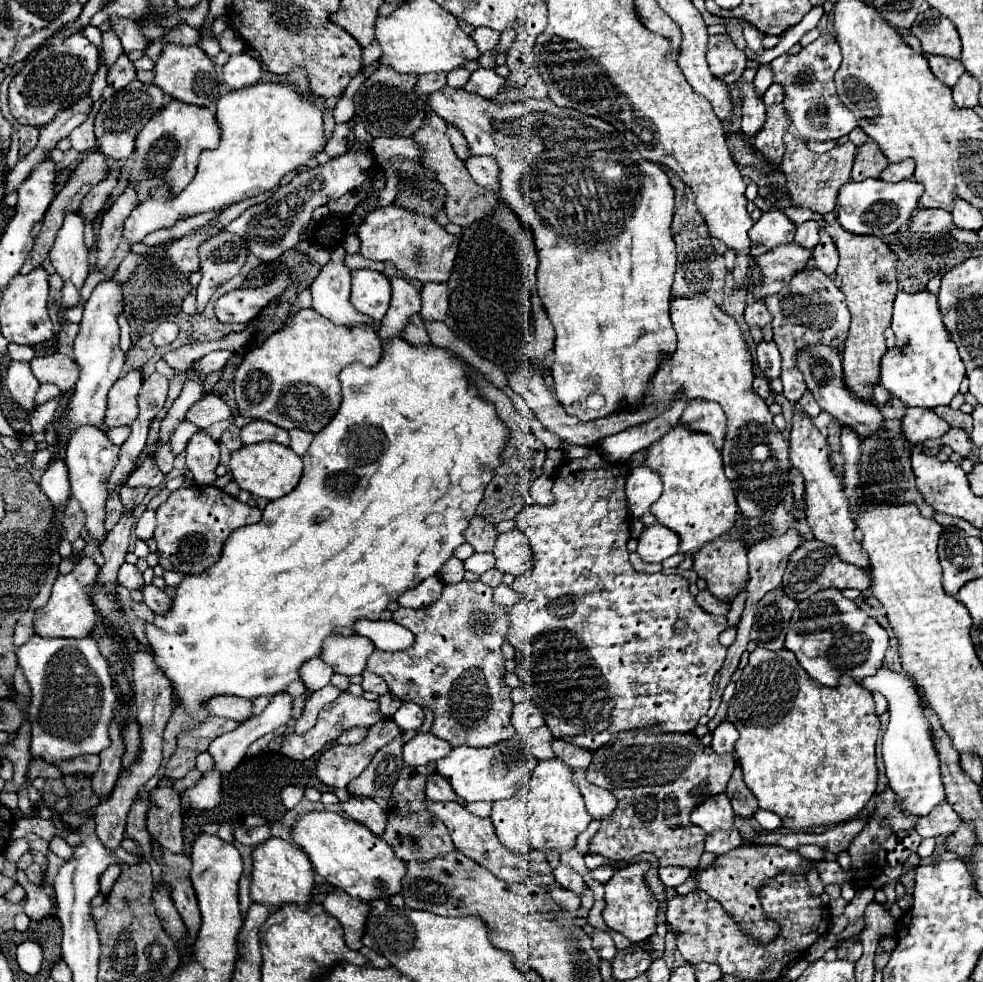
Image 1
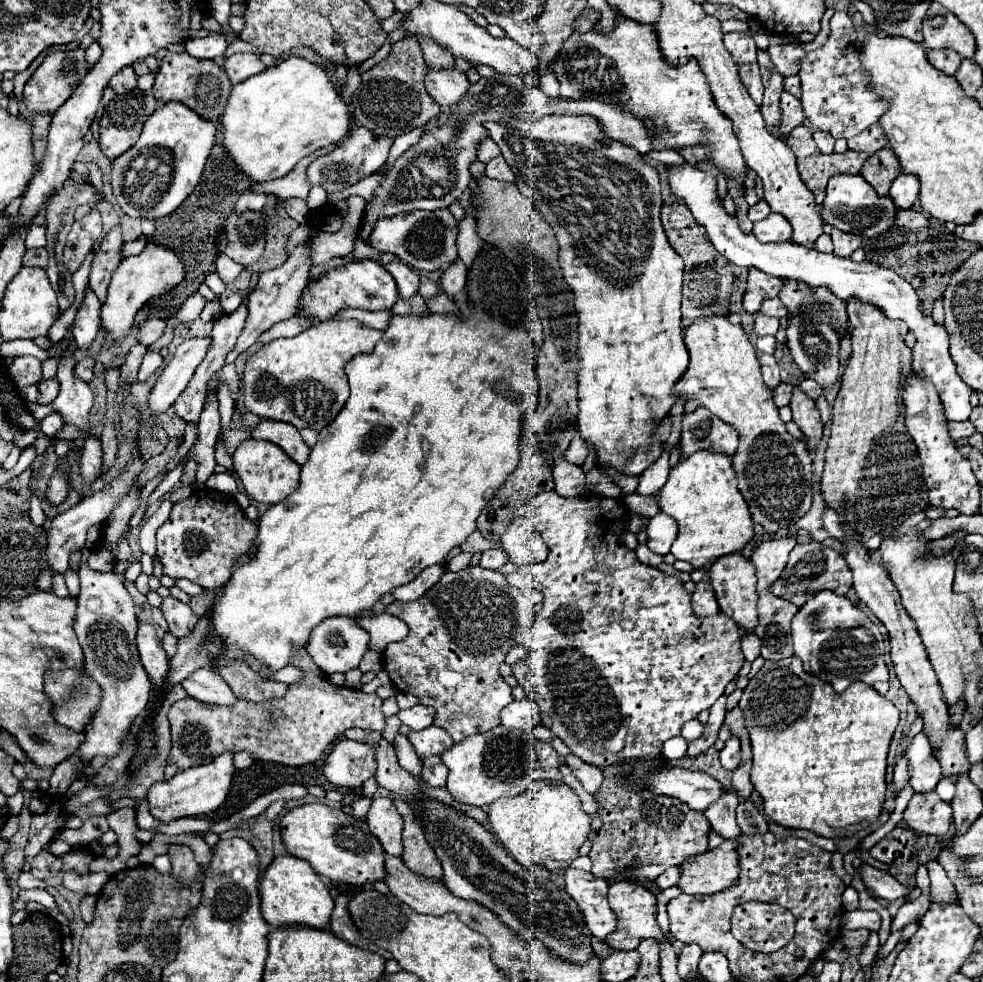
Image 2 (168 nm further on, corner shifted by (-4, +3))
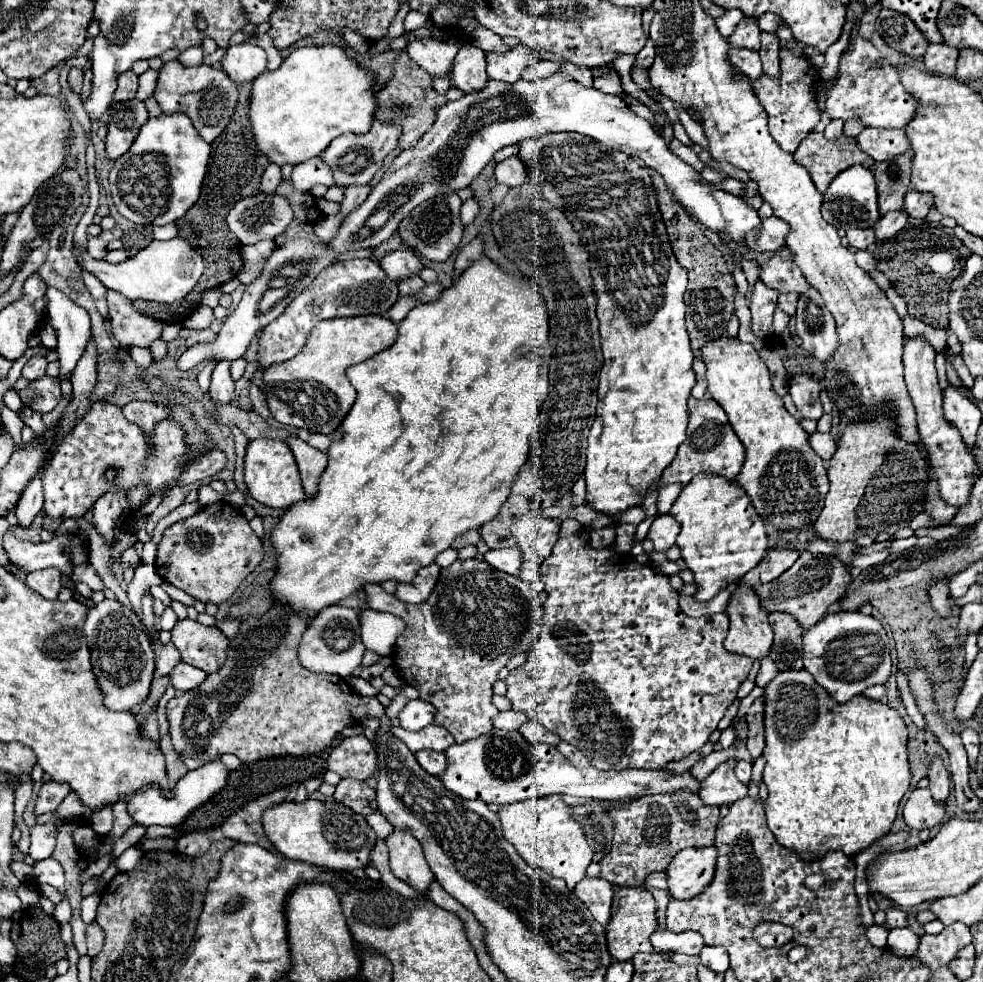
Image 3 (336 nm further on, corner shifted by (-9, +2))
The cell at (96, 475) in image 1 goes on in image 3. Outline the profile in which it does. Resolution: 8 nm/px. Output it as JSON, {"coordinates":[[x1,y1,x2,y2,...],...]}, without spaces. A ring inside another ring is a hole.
{"coordinates":[[47,286,47,324,53,326,57,334,57,352,61,364,61,378,69,378,77,360,85,352,85,346,91,338,89,314,71,302,61,290]]}

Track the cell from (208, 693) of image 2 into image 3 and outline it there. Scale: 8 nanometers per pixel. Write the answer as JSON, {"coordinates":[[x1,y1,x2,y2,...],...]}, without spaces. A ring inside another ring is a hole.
{"coordinates":[[179,662,171,672,169,672,169,680,173,684,173,688,177,692,187,692,195,686,199,686,203,680,207,678,207,672,199,670,199,668,193,668,185,662]]}

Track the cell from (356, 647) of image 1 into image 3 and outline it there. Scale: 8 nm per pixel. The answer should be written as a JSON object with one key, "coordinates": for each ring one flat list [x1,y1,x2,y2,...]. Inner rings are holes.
{"coordinates":[[335,604,331,608,323,608,323,612,319,612,315,620,311,620,307,630,303,632,297,656,303,668,307,668,309,672,325,672,325,674,337,674,341,678,347,678,353,674,357,666,361,666,363,652,365,648,361,642,357,610]]}

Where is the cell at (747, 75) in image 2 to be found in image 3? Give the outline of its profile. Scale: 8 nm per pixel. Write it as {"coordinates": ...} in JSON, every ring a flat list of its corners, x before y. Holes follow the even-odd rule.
{"coordinates":[[729,48,727,58,737,70,741,70,751,80,757,80,763,76,763,68,761,68,761,60,757,52,751,52,747,48]]}

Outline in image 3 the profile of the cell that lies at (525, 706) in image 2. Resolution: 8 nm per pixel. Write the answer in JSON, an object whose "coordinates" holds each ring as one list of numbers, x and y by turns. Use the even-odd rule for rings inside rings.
{"coordinates":[[505,710,505,712,499,712,497,716,493,716,493,728,519,730,519,726,525,722,527,722,527,716,521,712,513,712,513,710]]}

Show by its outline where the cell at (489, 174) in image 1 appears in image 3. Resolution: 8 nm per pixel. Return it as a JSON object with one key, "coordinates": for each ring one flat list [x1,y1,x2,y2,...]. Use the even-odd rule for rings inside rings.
{"coordinates":[[511,156,495,166,495,178,499,184,521,186,523,182,527,182,529,174,527,174,525,164,519,160,519,156]]}

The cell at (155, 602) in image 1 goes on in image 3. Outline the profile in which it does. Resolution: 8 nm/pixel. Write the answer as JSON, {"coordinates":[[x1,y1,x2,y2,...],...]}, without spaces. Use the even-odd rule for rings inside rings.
{"coordinates":[[181,620,171,630,171,640,181,652,181,660,205,670,215,672,225,662,227,636,219,628,207,628,195,620]]}

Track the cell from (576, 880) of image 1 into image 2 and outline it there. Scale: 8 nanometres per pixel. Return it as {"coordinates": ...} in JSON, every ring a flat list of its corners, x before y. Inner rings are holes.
{"coordinates":[[566,869,566,891,586,915,586,927,594,937,604,941,616,927,616,915,608,905,608,881,590,871]]}

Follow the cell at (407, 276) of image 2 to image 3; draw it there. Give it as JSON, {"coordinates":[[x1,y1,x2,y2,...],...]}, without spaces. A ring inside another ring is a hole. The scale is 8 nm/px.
{"coordinates":[[401,246,399,250,385,254,379,260,379,264,391,280,399,280,399,278,407,278,411,274,419,274,419,270,423,268,417,254,411,252,411,248,407,248,407,246]]}

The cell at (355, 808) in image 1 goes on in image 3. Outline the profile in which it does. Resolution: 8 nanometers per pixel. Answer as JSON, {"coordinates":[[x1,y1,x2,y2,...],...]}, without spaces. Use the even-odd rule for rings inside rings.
{"coordinates":[[393,830,385,842,389,848,393,874,419,894,427,894,431,882,435,882,435,876,425,860,421,844,407,830]]}

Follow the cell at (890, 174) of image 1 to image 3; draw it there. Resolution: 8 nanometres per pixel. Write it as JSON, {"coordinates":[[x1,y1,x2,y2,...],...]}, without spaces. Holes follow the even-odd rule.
{"coordinates":[[911,190,911,192,905,196,905,212,907,212,911,218,927,218,931,206,933,206,933,196,927,194,927,192]]}

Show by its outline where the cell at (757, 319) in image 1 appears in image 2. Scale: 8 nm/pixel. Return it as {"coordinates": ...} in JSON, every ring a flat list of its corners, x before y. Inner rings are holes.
{"coordinates":[[774,297,774,299,768,299,768,301,762,305,760,313,782,319,782,317,786,317,786,307,780,303,780,299,778,299,778,297]]}

